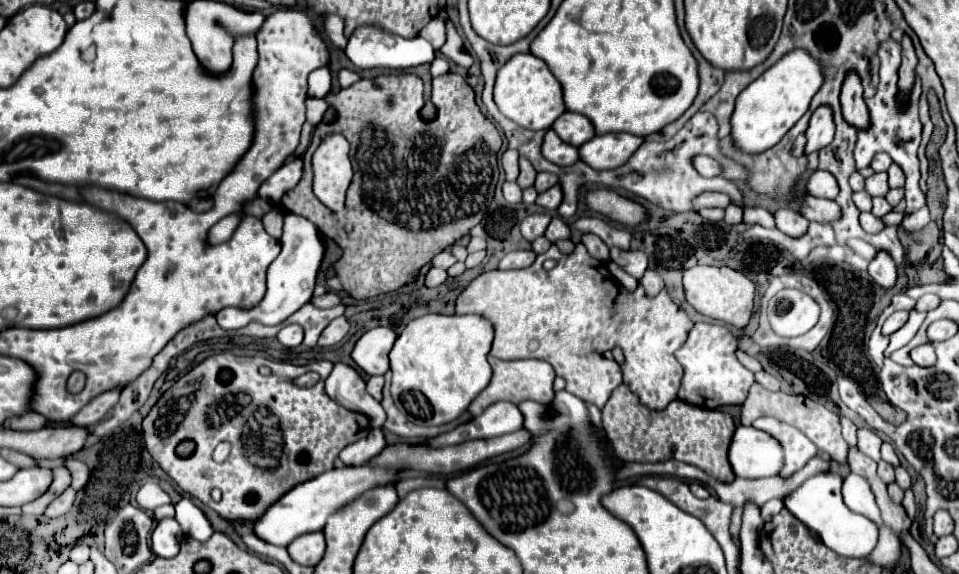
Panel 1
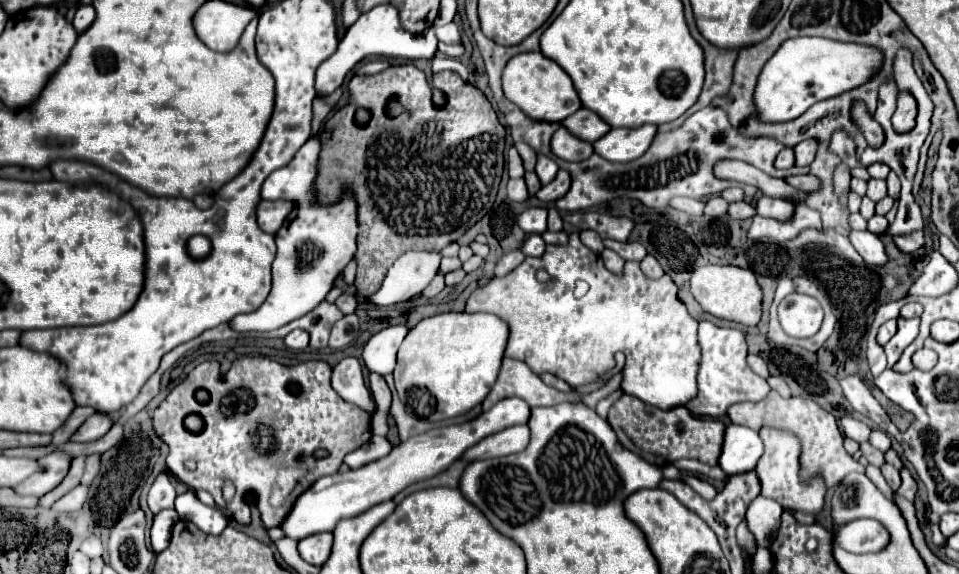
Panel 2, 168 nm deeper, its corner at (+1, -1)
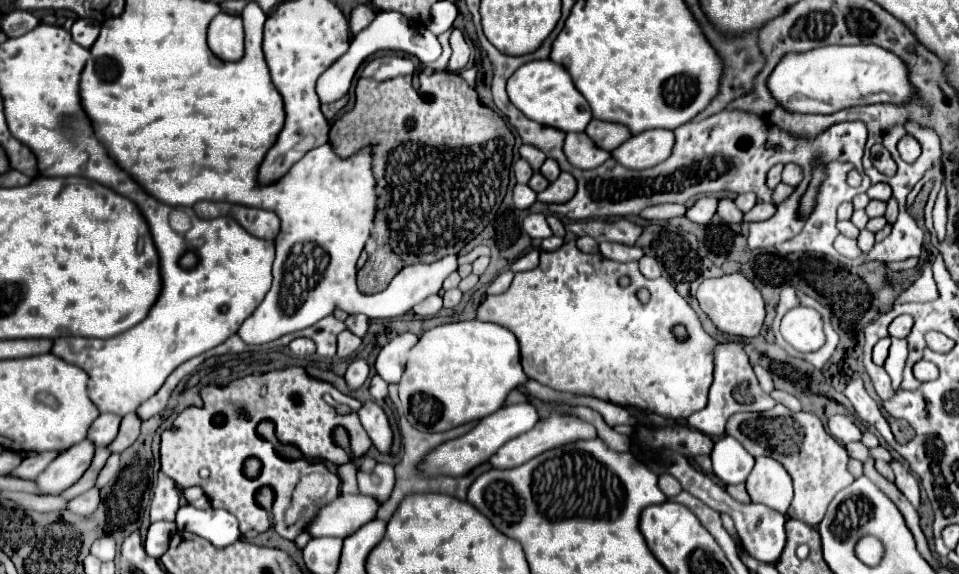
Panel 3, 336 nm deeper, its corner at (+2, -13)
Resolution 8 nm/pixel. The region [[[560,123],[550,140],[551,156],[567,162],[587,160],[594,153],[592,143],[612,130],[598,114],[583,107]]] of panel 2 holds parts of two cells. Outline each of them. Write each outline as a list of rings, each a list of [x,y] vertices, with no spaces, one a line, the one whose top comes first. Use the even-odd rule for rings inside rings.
[[[583,107],[575,113],[567,115],[566,120],[560,123],[561,126],[573,133],[573,136],[590,143],[596,142],[605,136],[609,130],[612,130],[606,122],[601,120],[598,114]]]
[[[563,126],[554,131],[550,140],[550,150],[553,158],[575,163],[587,160],[594,153],[592,143],[573,136],[573,133]]]

